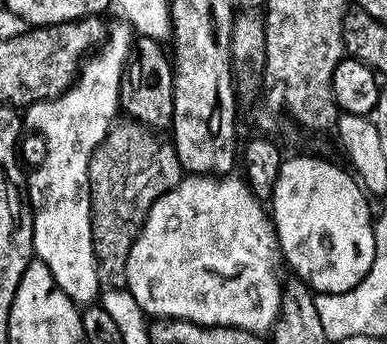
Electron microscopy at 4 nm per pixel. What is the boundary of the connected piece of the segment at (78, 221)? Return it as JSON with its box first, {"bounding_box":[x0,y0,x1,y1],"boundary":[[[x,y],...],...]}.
{"bounding_box":[22,22,134,305],"boundary":[[[119,22],[107,28],[106,38],[98,49],[85,58],[72,86],[58,97],[30,104],[22,115],[23,126],[27,130],[29,127],[37,131],[44,138],[44,160],[33,169],[28,183],[26,179],[26,198],[32,208],[32,250],[35,258],[40,259],[46,269],[50,269],[60,291],[77,305],[95,304],[102,291],[92,244],[92,198],[88,188],[88,166],[94,149],[104,140],[120,111],[122,69],[132,48],[134,32],[128,22]]]}

